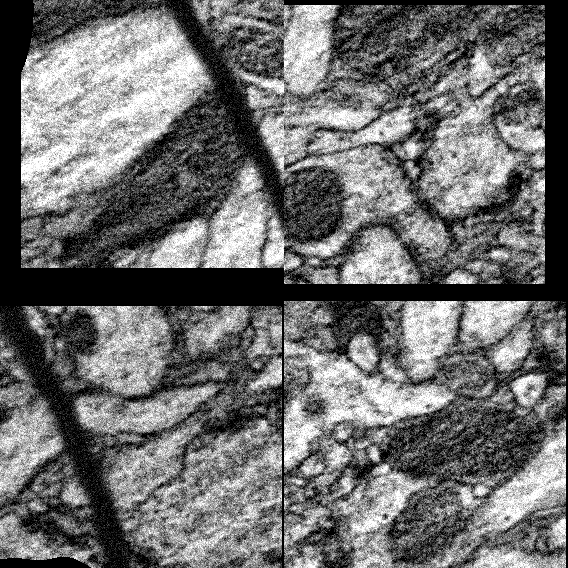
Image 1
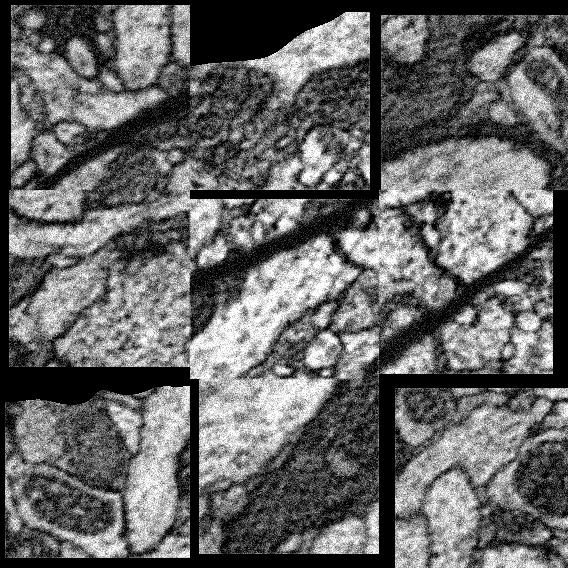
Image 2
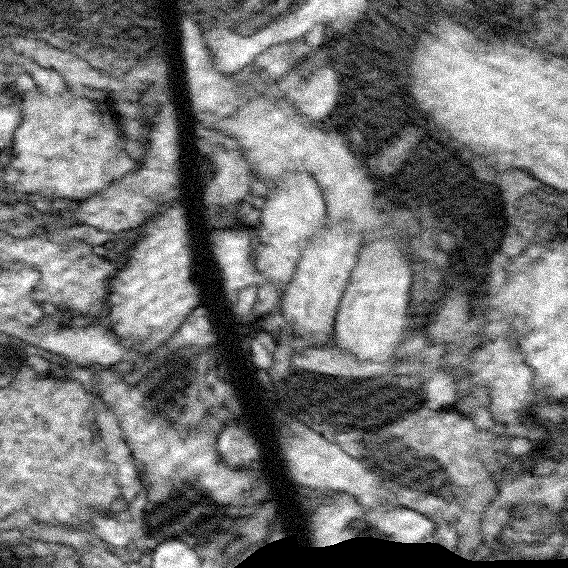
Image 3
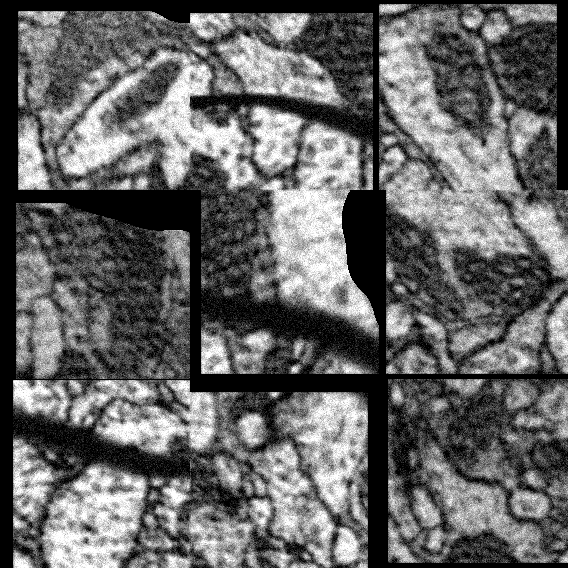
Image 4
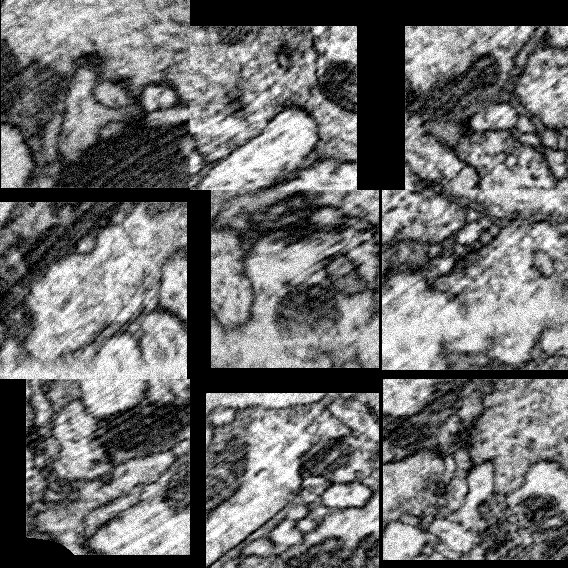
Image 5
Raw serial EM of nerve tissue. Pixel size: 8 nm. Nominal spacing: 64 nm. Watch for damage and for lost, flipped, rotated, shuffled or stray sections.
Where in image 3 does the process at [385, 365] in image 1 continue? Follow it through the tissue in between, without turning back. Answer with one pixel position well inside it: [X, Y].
[414, 349]

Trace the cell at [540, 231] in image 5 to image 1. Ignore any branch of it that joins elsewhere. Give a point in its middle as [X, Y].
[204, 332]

